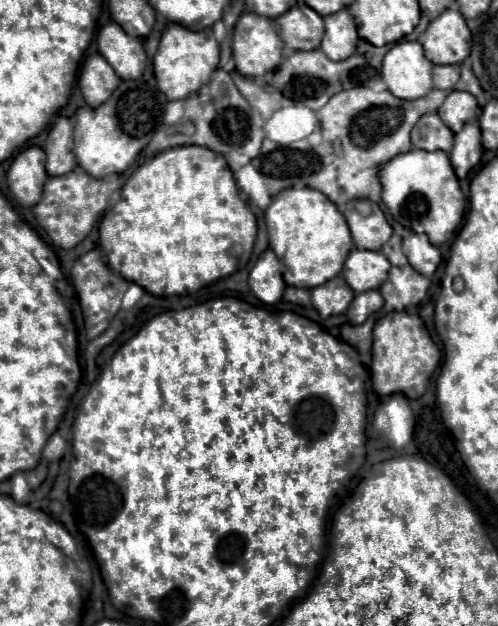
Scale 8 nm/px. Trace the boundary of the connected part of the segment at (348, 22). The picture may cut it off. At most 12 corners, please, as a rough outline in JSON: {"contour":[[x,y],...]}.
{"contour":[[349,10],[323,18],[321,50],[345,60],[357,48],[357,28]]}

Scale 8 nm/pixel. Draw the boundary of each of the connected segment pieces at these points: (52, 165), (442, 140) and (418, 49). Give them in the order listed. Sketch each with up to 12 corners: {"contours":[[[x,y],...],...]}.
{"contours":[[[59,116],[45,142],[47,174],[75,168],[73,124]],[[425,114],[411,132],[415,148],[449,152],[453,132],[437,114]],[[401,40],[383,58],[391,94],[417,100],[433,88],[423,46]]]}

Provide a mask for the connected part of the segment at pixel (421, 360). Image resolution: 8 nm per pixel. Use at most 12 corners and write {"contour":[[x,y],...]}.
{"contour":[[391,312],[373,328],[379,396],[425,394],[442,354],[421,318]]}

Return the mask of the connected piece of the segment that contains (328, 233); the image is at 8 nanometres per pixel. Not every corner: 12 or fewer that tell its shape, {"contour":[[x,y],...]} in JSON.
{"contour":[[287,188],[265,210],[295,288],[335,278],[353,248],[323,192]]}

